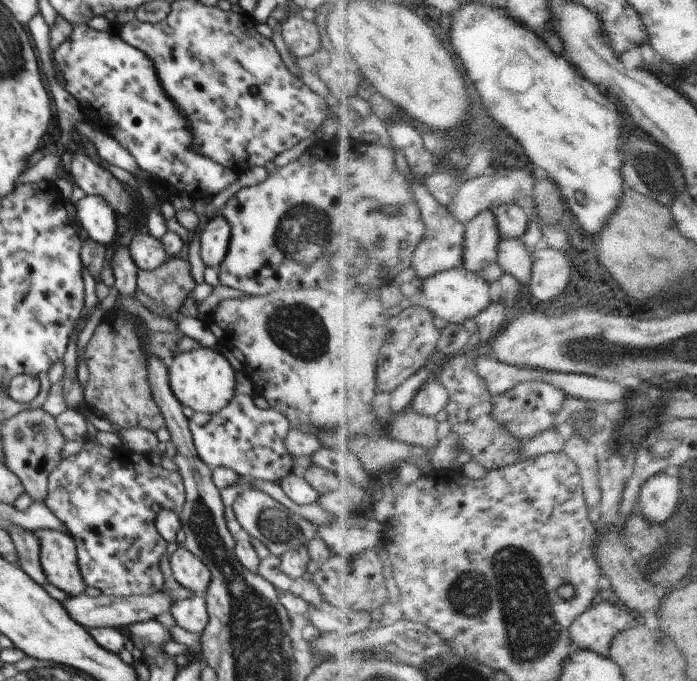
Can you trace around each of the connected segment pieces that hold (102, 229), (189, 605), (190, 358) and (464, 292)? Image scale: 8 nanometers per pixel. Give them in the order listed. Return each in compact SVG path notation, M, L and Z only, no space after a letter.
M86 195L73 204L80 226L88 239L109 245L116 240L117 212L98 195Z
M196 595L173 602L169 610L178 626L202 638L202 633L209 621L207 604L204 596Z
M200 347L190 352L178 352L174 355L168 369L169 384L174 396L194 412L220 412L230 404L236 392L235 370L224 355L211 348Z
M463 266L432 276L428 280L420 280L416 276L412 283L423 291L426 306L449 323L463 324L468 319L476 320L484 310L488 310L494 304L494 298L490 292L491 284L480 273L470 272Z

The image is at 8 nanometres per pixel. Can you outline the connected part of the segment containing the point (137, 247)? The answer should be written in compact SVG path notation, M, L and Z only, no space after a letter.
M145 233L133 236L129 251L134 264L147 271L158 268L168 257L161 239Z

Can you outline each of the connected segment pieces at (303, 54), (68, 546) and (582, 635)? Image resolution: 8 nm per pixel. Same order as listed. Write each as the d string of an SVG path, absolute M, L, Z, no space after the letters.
M289 15L281 26L281 35L289 50L298 58L305 59L324 50L321 25L318 20Z
M38 529L40 562L50 584L64 590L67 596L78 596L86 590L78 568L77 548L73 536L58 530Z
M603 601L599 605L588 609L581 618L573 624L571 631L572 641L579 646L579 650L594 650L602 656L611 656L611 648L614 640L626 630L632 630L638 625L636 615L628 612L626 608L620 608L612 602Z

